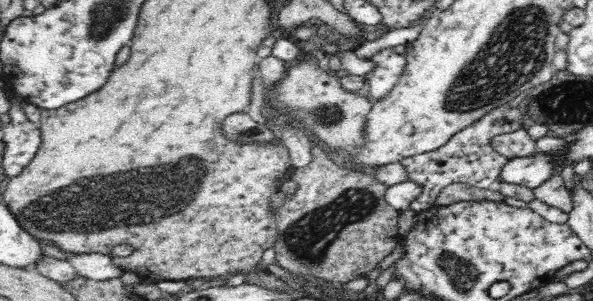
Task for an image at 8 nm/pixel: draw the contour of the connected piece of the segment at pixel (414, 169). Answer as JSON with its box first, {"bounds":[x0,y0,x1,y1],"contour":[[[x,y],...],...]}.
{"bounds":[400,103,536,212],"contour":[[[505,103],[483,114],[478,120],[475,119],[471,125],[455,133],[449,142],[439,149],[401,160],[400,162],[407,166],[409,180],[422,186],[422,192],[410,203],[409,208],[415,212],[431,209],[438,193],[454,183],[469,184],[481,189],[493,187],[503,166],[509,161],[508,157],[495,149],[495,137],[527,130],[535,123],[536,121],[526,114],[525,106],[520,104],[517,107],[509,107]]]}

